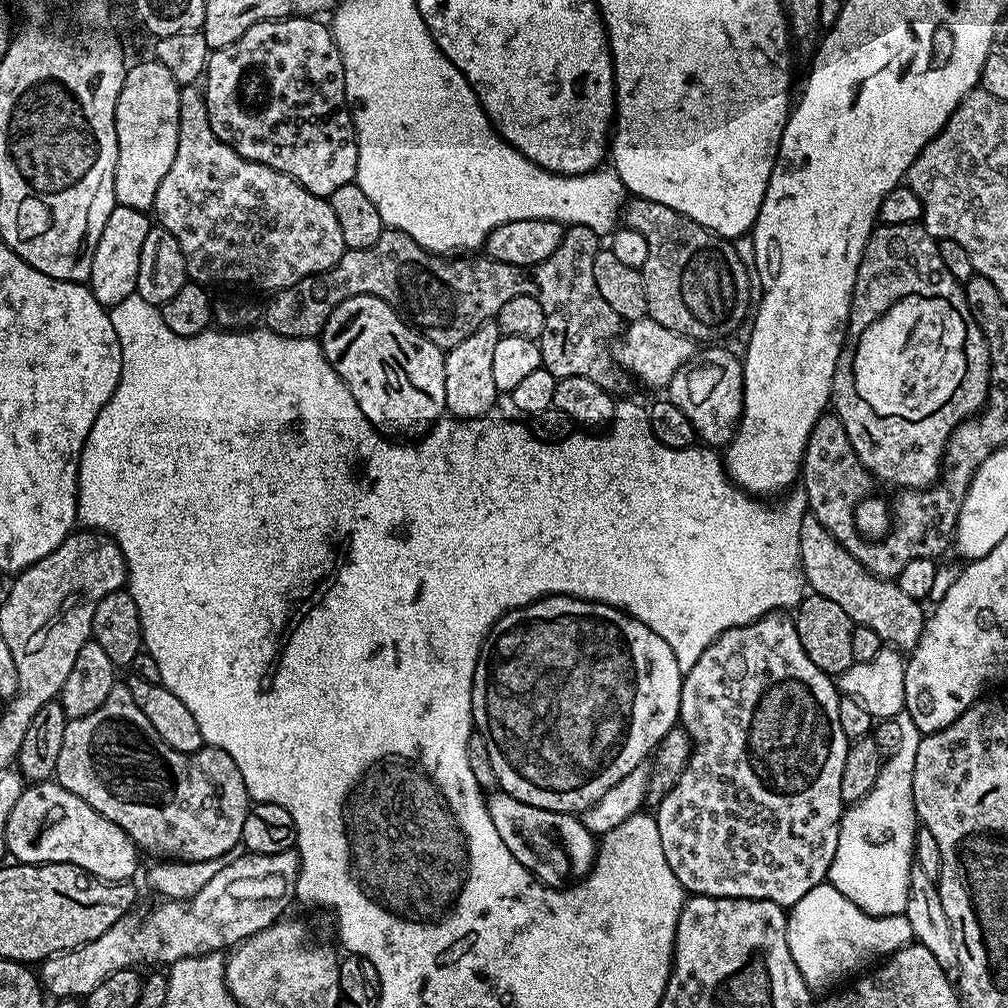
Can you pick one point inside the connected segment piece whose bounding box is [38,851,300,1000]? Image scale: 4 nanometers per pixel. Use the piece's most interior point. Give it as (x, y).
(251, 893)

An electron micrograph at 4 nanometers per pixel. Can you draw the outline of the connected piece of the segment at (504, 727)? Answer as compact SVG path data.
M546 596L542 600L535 600L533 604L510 610L488 632L484 645L480 648L480 657L472 679L474 728L483 736L486 750L490 750L490 762L494 766L499 791L518 798L518 802L526 802L542 810L583 813L584 809L598 802L598 798L602 798L602 794L606 794L610 786L622 782L622 778L626 778L626 774L630 774L634 766L645 763L653 755L663 736L677 727L680 719L681 679L682 673L670 646L666 646L666 642L658 638L654 630L619 608L596 604L593 600L578 600L575 596Z

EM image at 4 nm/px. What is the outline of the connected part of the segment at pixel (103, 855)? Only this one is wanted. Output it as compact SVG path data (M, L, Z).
M32 782L25 787L18 802L14 802L14 810L10 810L6 838L2 844L8 847L12 855L9 857L21 864L73 864L99 880L109 882L131 881L141 856L135 842L117 824L95 812L89 804L82 802L82 798L78 798L78 794L70 794L70 790L55 782Z

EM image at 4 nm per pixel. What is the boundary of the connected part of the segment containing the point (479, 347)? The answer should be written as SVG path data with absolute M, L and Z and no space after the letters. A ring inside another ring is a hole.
M495 322L478 326L470 338L462 338L458 346L447 349L444 357L446 370L446 409L453 417L473 420L493 411L498 393L494 386L494 346L498 346L502 333Z

